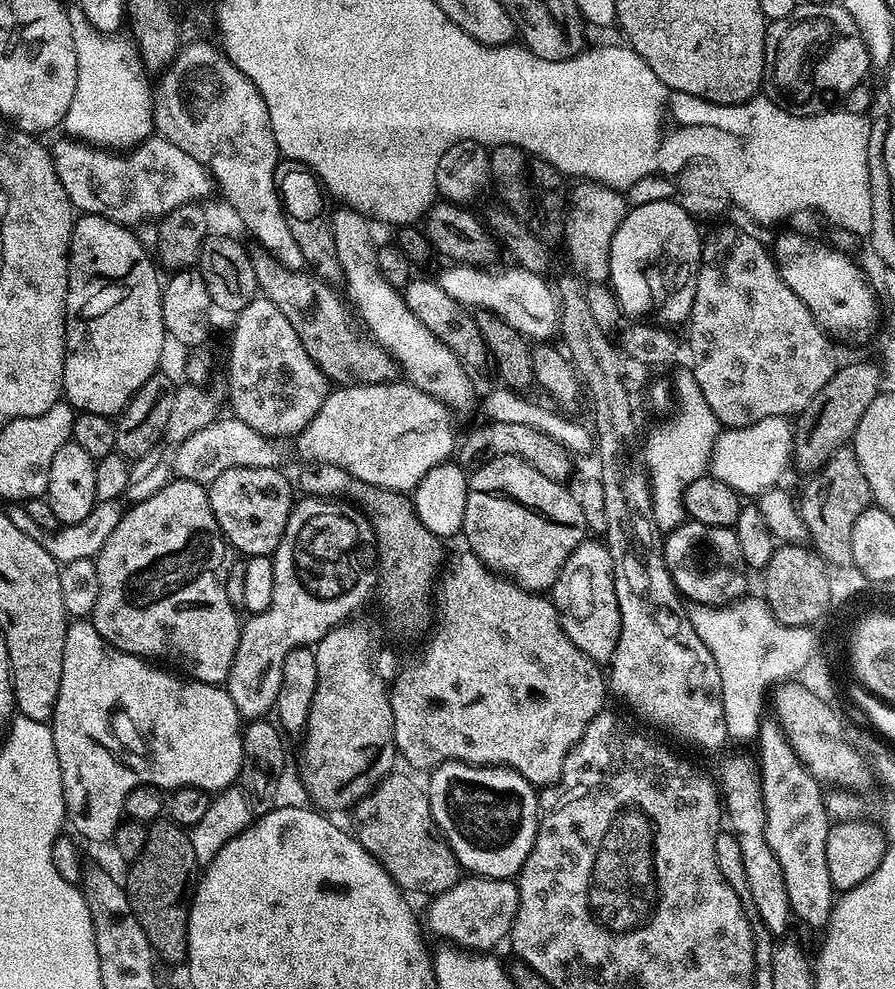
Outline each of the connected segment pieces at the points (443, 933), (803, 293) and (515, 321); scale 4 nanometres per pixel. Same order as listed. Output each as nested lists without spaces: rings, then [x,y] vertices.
[[[469,875],[467,878],[461,878],[457,884],[454,886],[450,886],[450,890],[446,890],[445,892],[438,892],[435,896],[431,897],[427,901],[428,903],[428,924],[426,920],[426,928],[429,933],[433,932],[436,936],[441,936],[444,939],[444,942],[451,942],[455,947],[461,950],[471,950],[476,954],[484,954],[489,950],[492,950],[492,947],[495,944],[505,943],[506,937],[511,933],[512,923],[514,922],[514,918],[516,917],[516,911],[518,910],[518,890],[516,889],[516,884],[513,883],[512,880],[491,880],[490,878],[486,878],[485,876],[473,876]]]
[[[800,232],[782,233],[773,244],[770,244],[770,251],[782,282],[786,282],[786,286],[790,286],[790,290],[794,290],[794,294],[798,294],[802,302],[806,302],[806,310],[814,314],[814,318],[829,337],[841,336],[842,339],[848,340],[851,336],[860,336],[863,332],[871,330],[872,323],[876,320],[876,296],[872,293],[863,270],[851,260],[852,256],[847,251],[841,251],[836,246],[831,248],[830,245],[823,244],[812,236],[803,236]]]
[[[453,263],[444,266],[438,275],[438,282],[454,302],[464,305],[469,310],[492,312],[498,318],[510,322],[532,342],[548,342],[557,335],[560,326],[560,305],[557,293],[551,283],[547,284],[539,272],[531,272],[519,266],[496,268],[491,272],[488,266]]]

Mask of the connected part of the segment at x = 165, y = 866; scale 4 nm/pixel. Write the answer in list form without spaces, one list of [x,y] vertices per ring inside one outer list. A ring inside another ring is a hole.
[[[167,818],[153,820],[151,824],[147,825],[147,829],[146,846],[142,850],[142,854],[138,854],[138,858],[127,865],[128,877],[123,877],[122,887],[128,895],[130,910],[138,922],[138,926],[142,926],[142,930],[146,930],[146,938],[150,942],[153,953],[161,961],[169,960],[170,963],[176,964],[180,960],[181,963],[188,959],[188,915],[202,866],[194,858],[191,835],[172,820]]]

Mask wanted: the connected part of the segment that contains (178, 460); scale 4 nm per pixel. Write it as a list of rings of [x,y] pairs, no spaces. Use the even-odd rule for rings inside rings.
[[[233,416],[219,417],[210,426],[195,431],[175,449],[172,466],[177,477],[212,484],[223,471],[232,468],[270,469],[283,467],[289,441],[283,437],[264,436]]]

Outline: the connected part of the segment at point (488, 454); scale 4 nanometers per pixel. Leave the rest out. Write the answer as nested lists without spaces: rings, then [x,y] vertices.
[[[489,420],[481,422],[477,428],[472,428],[468,433],[463,433],[458,447],[455,449],[454,460],[465,470],[475,470],[499,456],[517,456],[522,458],[538,474],[546,474],[546,478],[567,481],[573,472],[573,460],[567,449],[544,433],[522,426],[517,423],[496,422]]]

